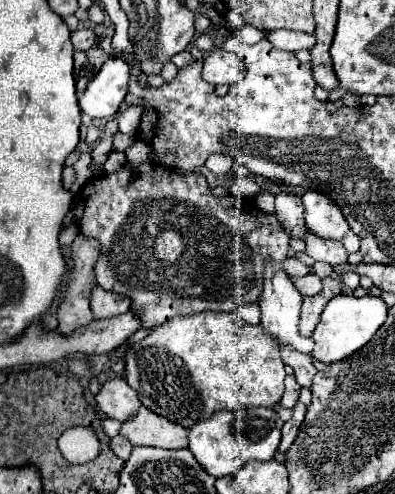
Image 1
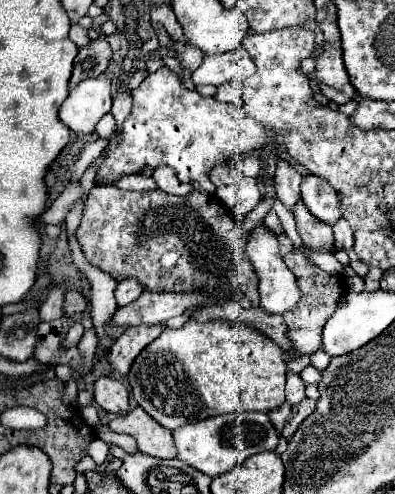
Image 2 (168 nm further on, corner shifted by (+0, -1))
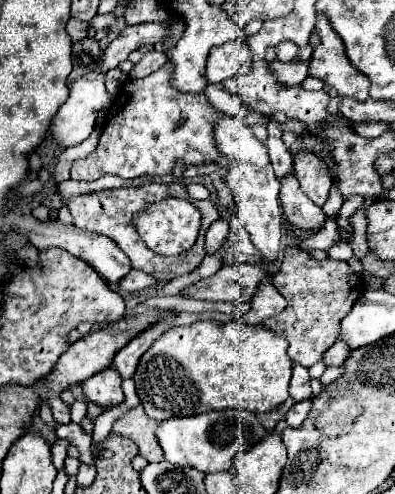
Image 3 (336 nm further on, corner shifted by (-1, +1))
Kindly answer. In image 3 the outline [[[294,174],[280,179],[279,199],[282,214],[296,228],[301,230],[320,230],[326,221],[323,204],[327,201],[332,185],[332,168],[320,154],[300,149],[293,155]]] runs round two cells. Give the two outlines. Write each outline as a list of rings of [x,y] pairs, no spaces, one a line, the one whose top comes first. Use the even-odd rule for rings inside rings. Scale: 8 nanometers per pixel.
[[[300,149],[293,155],[294,177],[299,180],[301,191],[312,203],[322,207],[332,185],[332,168],[320,154]]]
[[[294,174],[280,179],[279,191],[282,214],[296,228],[301,230],[320,230],[326,221],[322,207],[312,203],[301,191],[299,180]]]

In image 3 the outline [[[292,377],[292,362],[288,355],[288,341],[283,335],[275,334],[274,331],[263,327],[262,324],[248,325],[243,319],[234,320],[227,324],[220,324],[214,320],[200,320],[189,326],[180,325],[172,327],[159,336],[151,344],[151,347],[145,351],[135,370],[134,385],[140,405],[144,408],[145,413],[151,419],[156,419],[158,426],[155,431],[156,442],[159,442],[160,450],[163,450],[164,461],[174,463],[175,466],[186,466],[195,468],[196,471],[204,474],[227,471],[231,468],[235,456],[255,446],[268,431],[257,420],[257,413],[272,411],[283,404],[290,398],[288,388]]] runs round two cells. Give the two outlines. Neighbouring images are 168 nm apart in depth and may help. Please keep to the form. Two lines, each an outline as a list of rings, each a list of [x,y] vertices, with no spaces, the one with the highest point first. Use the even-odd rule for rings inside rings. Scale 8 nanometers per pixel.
[[[238,319],[227,324],[200,320],[189,326],[168,329],[141,356],[132,379],[145,413],[160,422],[171,417],[187,417],[229,408],[255,414],[272,411],[290,398],[288,388],[291,377],[292,362],[288,355],[287,338],[262,324],[248,325],[243,319]]]
[[[235,408],[164,419],[158,422],[155,431],[164,461],[175,466],[192,467],[204,474],[227,471],[236,455],[253,448],[266,434],[268,431],[259,423],[255,413]]]

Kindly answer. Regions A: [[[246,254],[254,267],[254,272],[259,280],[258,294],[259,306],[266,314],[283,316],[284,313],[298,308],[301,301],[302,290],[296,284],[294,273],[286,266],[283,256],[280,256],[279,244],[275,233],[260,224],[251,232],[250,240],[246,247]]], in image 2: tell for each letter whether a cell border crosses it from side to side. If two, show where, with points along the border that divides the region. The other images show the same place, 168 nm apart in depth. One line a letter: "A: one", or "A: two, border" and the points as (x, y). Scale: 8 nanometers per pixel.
A: one

